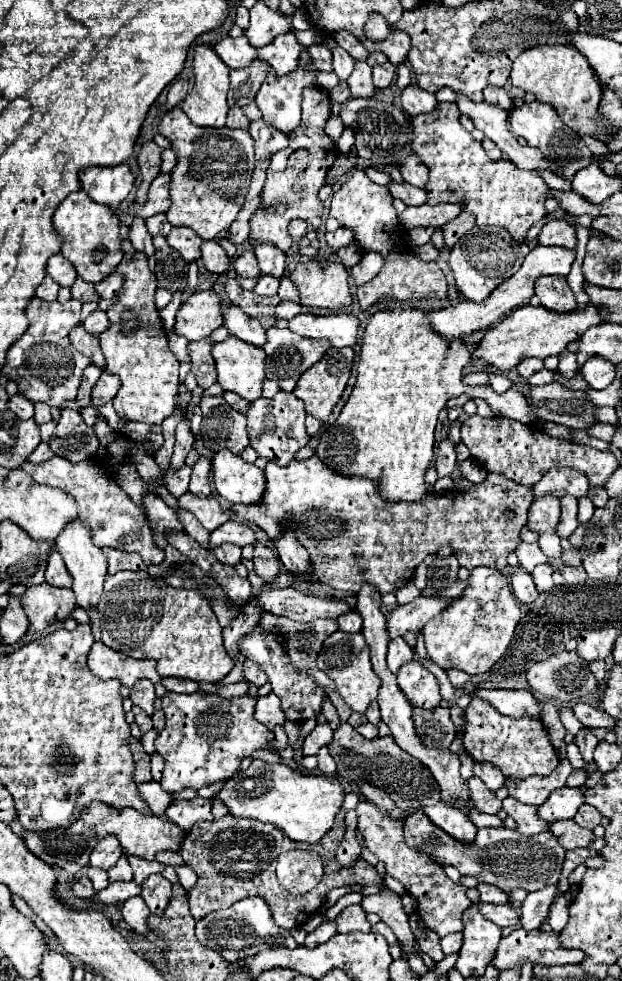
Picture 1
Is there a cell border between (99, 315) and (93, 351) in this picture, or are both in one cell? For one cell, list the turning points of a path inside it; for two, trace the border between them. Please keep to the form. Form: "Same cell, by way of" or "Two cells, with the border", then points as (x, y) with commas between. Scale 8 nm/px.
Two cells, with the border (82, 322), (87, 332), (90, 332), (94, 335), (98, 335)

